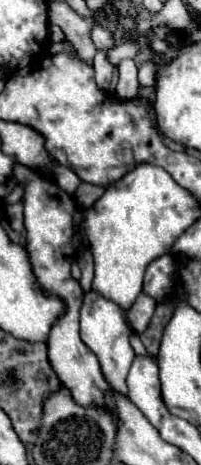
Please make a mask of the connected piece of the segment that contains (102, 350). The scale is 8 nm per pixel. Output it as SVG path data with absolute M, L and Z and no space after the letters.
M95 291L85 293L85 301L81 307L81 339L97 355L103 377L109 383L111 391L117 395L127 395L125 377L131 367L131 361L135 359L135 353L129 345L129 335L131 331L127 329L127 323L123 321L123 309L117 303L107 301L105 297L99 297L99 293Z

